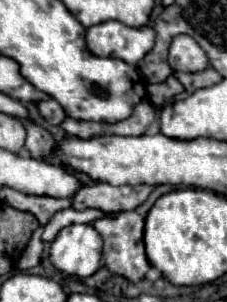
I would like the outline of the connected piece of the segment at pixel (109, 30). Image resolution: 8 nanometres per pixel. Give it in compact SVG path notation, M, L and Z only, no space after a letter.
M109 20L87 28L87 48L97 56L119 58L127 64L137 64L155 44L151 26L131 28L127 24Z

